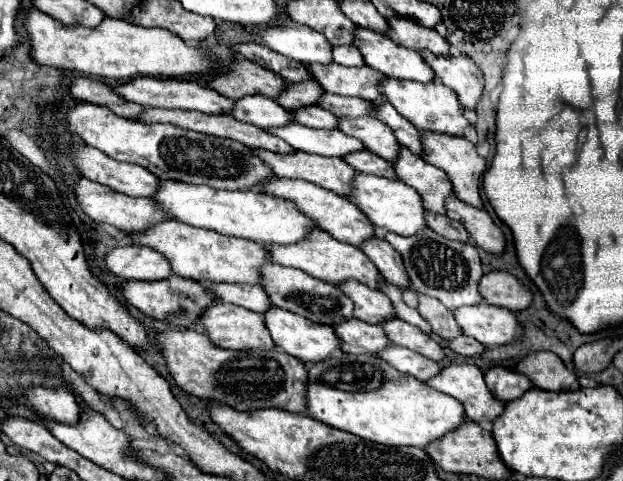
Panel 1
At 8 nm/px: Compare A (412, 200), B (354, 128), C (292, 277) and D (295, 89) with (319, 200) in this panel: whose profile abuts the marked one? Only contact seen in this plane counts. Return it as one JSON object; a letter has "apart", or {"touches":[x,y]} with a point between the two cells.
{"A":{"touches":[359,210]},"B":"apart","C":"apart","D":"apart"}

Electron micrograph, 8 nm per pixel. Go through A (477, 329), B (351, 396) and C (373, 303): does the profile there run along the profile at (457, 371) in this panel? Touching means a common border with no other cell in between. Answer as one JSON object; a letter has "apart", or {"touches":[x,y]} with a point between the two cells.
{"A":"apart","B":{"touches":[449,396]},"C":"apart"}

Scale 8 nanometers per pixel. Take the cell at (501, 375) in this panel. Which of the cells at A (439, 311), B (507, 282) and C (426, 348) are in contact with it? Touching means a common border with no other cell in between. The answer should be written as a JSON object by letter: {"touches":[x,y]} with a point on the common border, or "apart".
{"A":"apart","B":"apart","C":"apart"}

